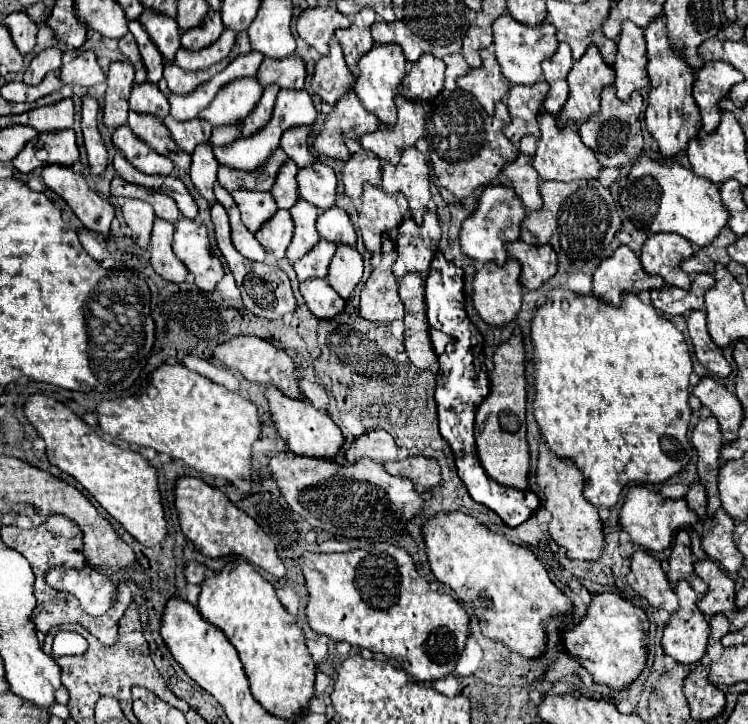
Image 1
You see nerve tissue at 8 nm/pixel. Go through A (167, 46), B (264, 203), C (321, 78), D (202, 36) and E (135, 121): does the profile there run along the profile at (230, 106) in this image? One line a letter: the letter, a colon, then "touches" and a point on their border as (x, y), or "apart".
A: apart
B: apart
C: apart
D: apart
E: apart

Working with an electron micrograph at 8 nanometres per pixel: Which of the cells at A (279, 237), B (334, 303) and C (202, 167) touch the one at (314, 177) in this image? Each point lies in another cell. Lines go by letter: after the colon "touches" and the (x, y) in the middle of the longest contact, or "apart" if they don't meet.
A: apart
B: apart
C: apart

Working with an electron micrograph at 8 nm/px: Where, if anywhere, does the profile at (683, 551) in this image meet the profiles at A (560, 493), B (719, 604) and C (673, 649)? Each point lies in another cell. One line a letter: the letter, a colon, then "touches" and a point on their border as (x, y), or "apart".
A: apart
B: touches (700, 578)
C: touches (690, 586)

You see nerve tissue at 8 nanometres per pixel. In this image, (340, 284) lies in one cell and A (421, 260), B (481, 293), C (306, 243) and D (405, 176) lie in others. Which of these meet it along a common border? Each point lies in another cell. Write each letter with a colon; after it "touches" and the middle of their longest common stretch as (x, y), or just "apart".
A: apart
B: apart
C: apart
D: apart

